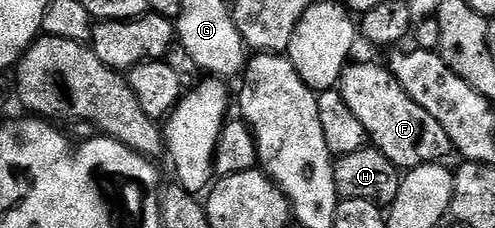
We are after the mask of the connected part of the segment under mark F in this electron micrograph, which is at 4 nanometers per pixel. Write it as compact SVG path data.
M350 61L341 73L339 89L351 112L355 112L363 124L368 141L376 150L383 152L391 164L405 172L420 165L444 163L453 145L447 132L443 132L443 124L439 124L431 112L423 112L423 108L419 108L419 104L415 104L415 100L403 92L399 80L395 80L393 73L384 65L357 61Z

